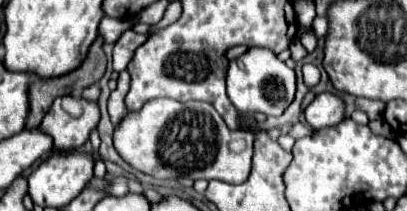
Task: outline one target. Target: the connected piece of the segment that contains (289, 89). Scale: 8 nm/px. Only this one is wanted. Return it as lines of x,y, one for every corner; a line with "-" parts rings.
249,47
241,57
229,61
227,95
239,113
283,115
295,97
295,71
267,47

